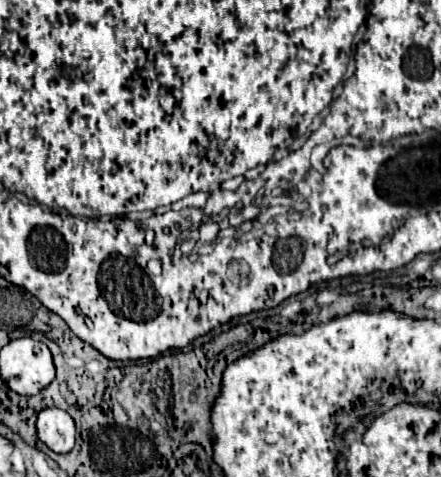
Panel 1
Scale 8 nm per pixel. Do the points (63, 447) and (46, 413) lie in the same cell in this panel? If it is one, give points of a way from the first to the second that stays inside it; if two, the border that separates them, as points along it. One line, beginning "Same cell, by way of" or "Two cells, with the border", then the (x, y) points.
Same cell, by way of (56, 437)

